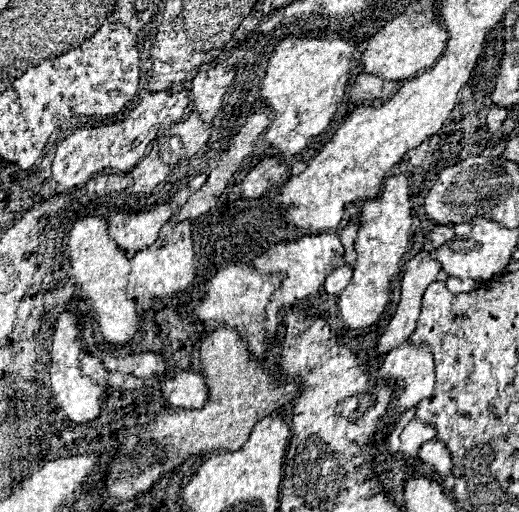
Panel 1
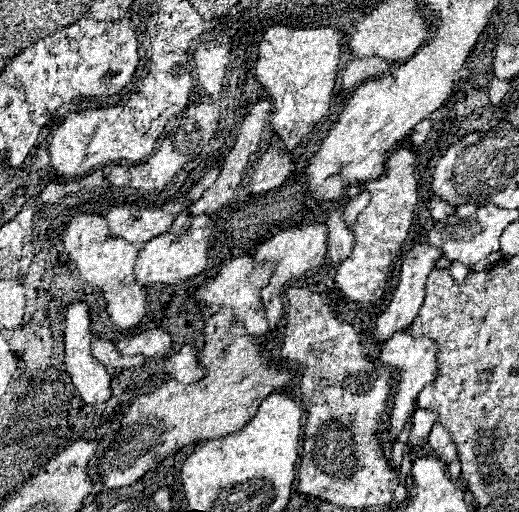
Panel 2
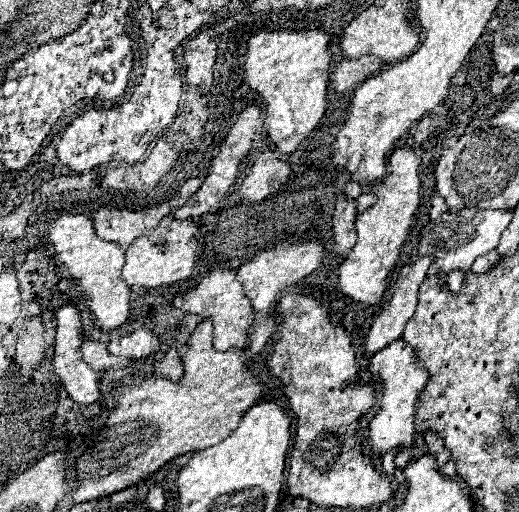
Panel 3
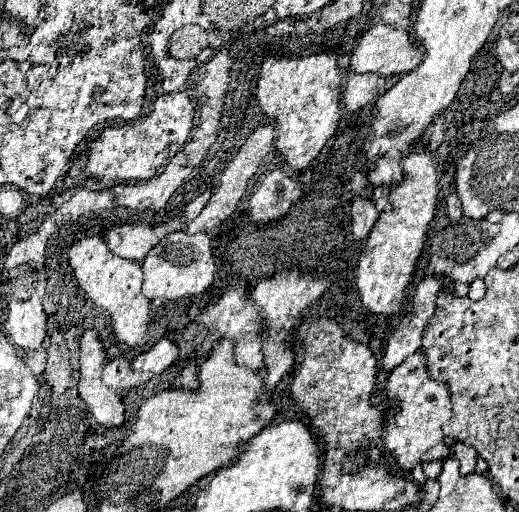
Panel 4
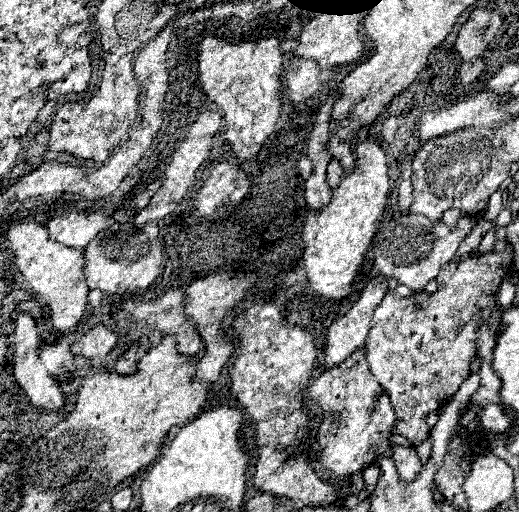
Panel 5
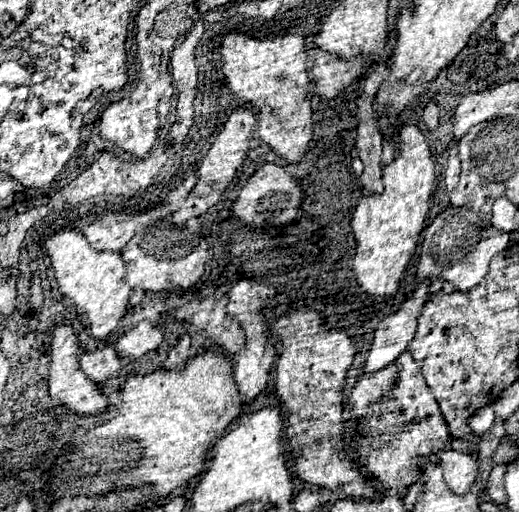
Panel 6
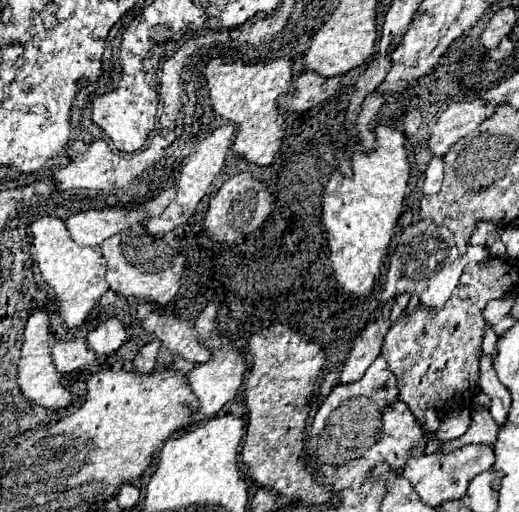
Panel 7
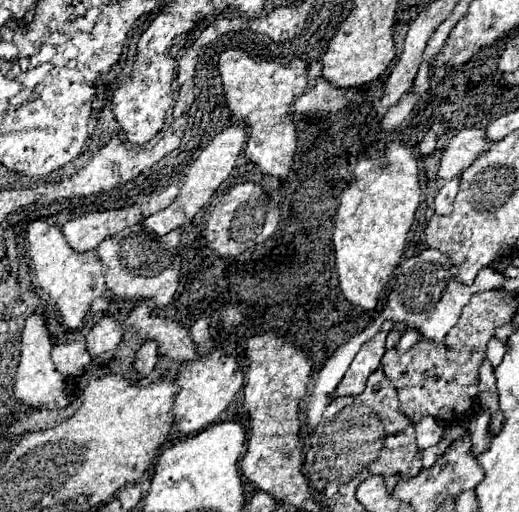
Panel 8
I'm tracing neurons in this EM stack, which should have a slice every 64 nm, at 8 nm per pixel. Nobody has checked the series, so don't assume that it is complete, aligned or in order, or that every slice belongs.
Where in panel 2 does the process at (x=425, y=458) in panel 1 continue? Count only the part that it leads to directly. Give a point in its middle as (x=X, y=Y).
(x=440, y=441)

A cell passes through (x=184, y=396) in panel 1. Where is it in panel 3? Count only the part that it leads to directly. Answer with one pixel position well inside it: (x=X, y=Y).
(x=169, y=366)

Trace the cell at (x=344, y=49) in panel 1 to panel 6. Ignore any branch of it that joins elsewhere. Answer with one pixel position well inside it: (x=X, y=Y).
(x=271, y=76)

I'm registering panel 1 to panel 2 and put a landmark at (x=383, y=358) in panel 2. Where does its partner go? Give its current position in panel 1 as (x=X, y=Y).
(x=372, y=380)

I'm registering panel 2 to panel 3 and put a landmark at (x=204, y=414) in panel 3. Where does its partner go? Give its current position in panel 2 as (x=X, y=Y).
(x=206, y=411)

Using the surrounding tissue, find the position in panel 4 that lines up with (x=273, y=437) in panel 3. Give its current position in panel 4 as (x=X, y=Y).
(x=306, y=452)

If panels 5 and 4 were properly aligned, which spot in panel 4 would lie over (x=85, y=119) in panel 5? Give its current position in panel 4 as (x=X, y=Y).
(x=131, y=138)

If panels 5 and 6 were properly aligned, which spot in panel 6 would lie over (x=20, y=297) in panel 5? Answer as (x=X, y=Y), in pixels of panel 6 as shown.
(x=64, y=305)

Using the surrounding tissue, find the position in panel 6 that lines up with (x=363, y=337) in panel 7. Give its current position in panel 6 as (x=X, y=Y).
(x=382, y=332)

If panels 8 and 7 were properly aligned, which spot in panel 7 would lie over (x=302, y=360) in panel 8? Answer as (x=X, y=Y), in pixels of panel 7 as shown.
(x=299, y=355)

